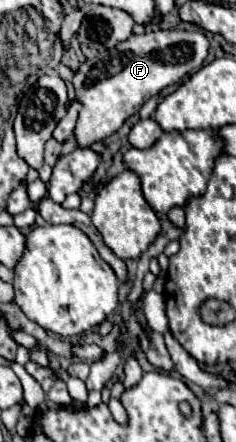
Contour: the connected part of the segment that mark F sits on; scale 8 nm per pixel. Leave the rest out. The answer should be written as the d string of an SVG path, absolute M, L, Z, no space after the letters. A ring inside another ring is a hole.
M154 27L142 35L132 35L128 41L118 43L104 57L84 61L74 73L72 85L76 101L82 105L74 135L80 147L90 147L112 133L122 123L140 111L140 107L164 87L180 83L184 75L196 73L210 51L210 39L200 29L160 29Z

